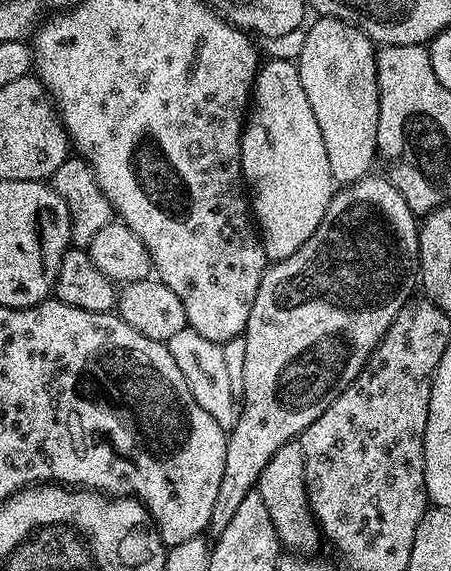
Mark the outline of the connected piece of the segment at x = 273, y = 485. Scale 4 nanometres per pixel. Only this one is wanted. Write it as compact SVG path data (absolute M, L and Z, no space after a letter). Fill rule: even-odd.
M297 440L280 447L264 463L264 471L260 471L256 492L264 499L264 507L268 507L268 515L272 515L272 525L276 527L276 535L283 546L286 545L291 554L314 555L318 544L324 538L318 528L314 514L310 512L310 500L306 490L306 468L304 467L304 451Z

